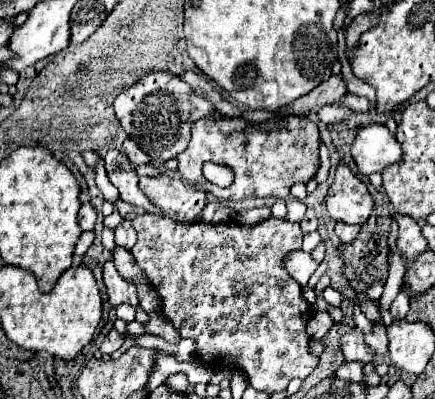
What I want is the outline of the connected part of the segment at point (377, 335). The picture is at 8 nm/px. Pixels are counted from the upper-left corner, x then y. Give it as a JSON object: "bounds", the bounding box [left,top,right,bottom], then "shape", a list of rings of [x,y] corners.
{"bounds":[364,326,388,356],"shape":[[[385,326],[373,328],[371,334],[365,334],[364,340],[379,356],[383,356],[388,352],[388,337]]]}

